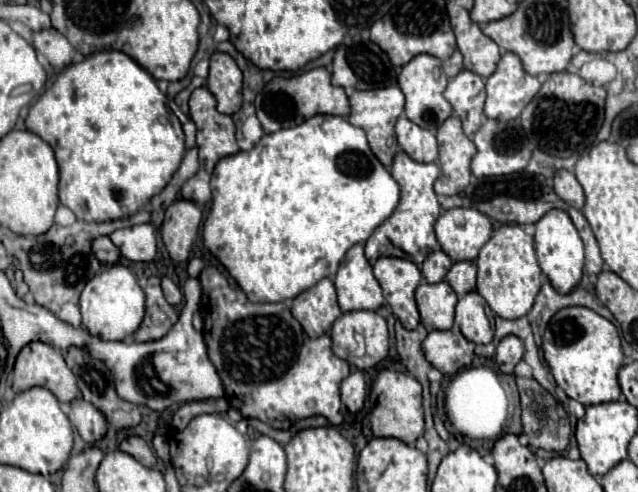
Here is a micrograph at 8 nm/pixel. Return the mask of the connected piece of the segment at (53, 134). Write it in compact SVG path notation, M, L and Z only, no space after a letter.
M104 50L104 52L94 52L88 58L84 58L78 64L72 64L68 68L64 68L58 78L54 80L54 84L40 94L40 98L28 108L28 116L26 116L26 128L34 134L38 134L44 142L48 142L56 154L56 162L58 162L58 170L60 170L60 202L70 208L78 220L86 220L86 222L106 222L106 220L118 220L118 218L128 218L132 216L136 210L140 210L152 196L156 196L172 178L172 174L176 172L176 168L180 166L180 160L186 152L184 148L184 134L180 130L180 124L172 124L172 114L168 108L168 98L158 90L156 80L152 78L152 74L148 70L144 70L136 60L132 60L128 54L118 52L118 50Z

